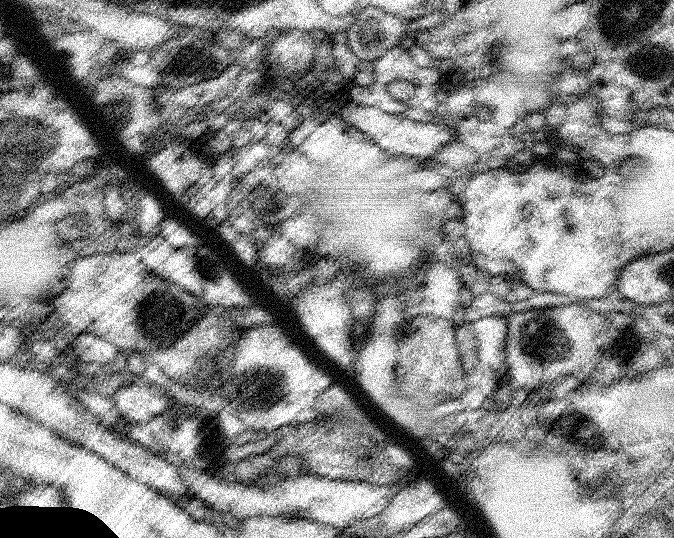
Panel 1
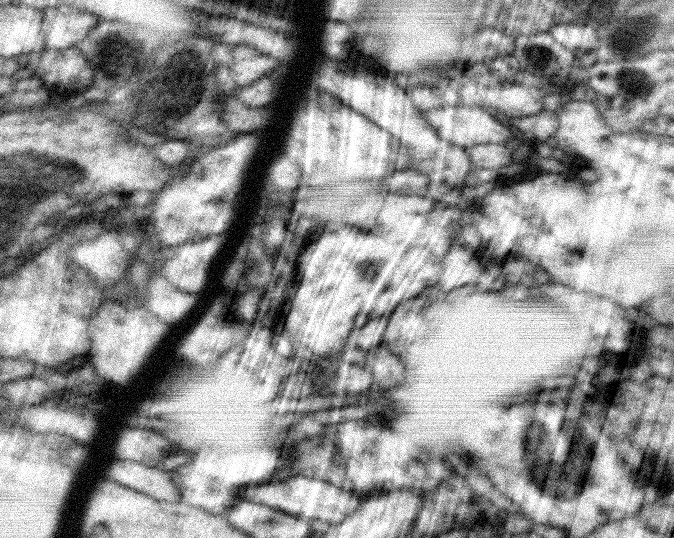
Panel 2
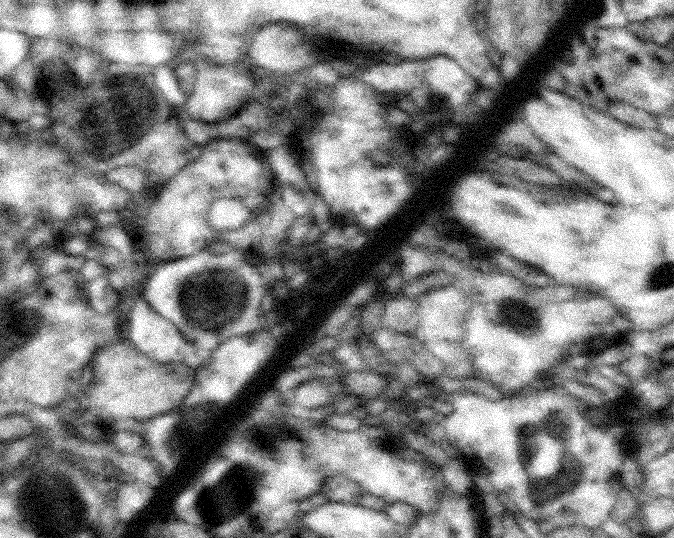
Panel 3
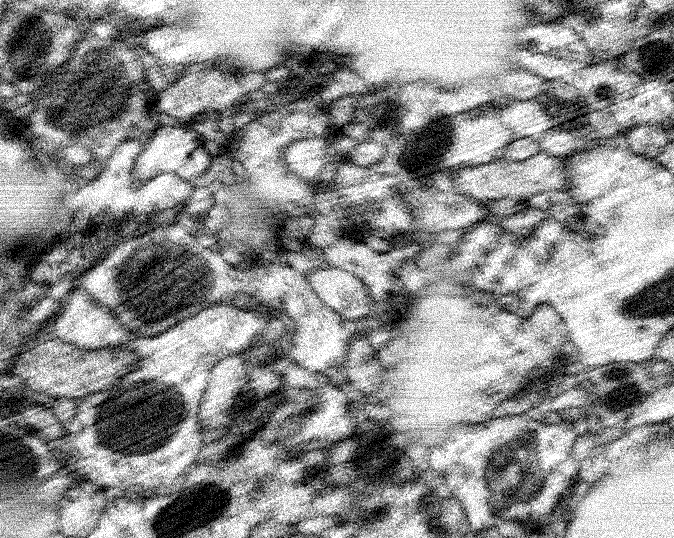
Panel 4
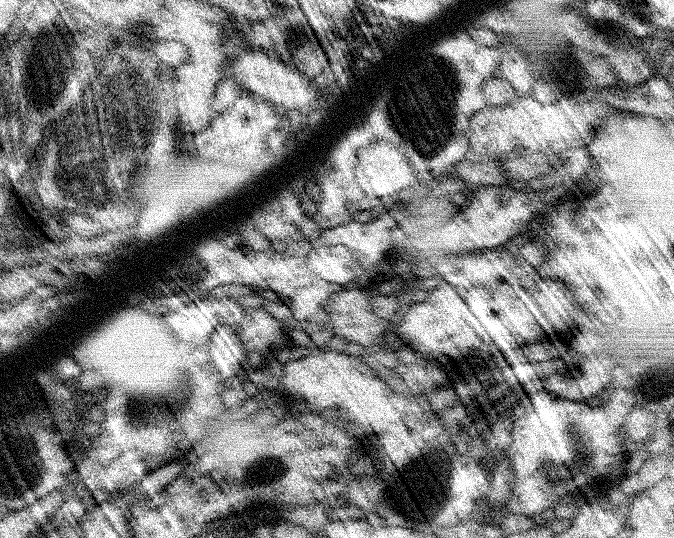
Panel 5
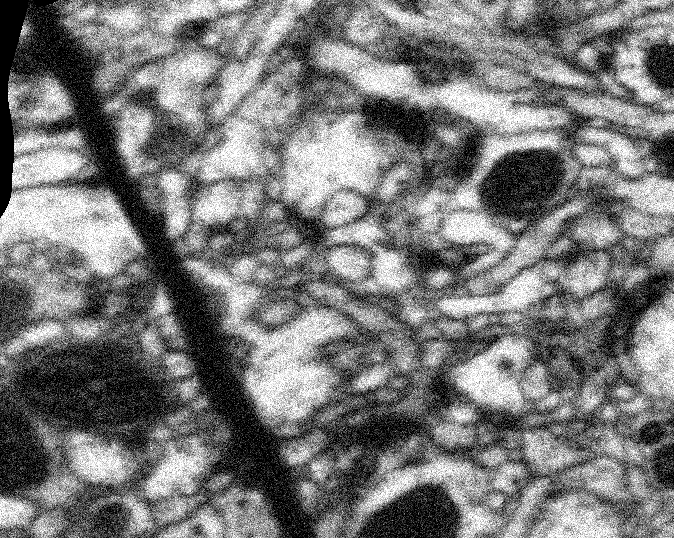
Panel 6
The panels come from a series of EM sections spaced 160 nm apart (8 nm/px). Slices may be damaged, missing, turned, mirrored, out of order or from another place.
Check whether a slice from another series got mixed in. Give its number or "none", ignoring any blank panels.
none

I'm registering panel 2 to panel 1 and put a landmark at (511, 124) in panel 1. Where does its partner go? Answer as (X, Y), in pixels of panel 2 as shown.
(518, 125)

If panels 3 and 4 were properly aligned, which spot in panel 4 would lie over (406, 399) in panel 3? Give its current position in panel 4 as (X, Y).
(377, 431)

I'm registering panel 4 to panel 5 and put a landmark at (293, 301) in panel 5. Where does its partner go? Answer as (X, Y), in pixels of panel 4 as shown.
(303, 324)

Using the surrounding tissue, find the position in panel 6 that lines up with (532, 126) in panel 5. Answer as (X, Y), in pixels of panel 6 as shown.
(628, 189)

